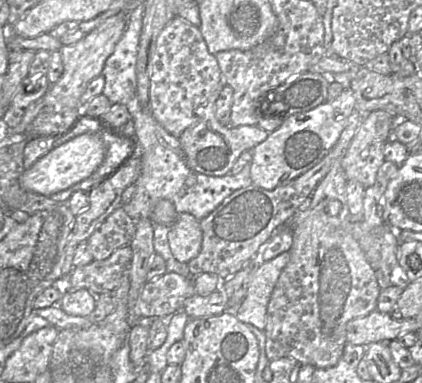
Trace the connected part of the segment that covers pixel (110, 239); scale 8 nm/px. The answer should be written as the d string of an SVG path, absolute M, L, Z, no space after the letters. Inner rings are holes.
M122 206L116 208L87 239L93 260L105 260L116 249L129 245L136 229L136 221L132 219Z

